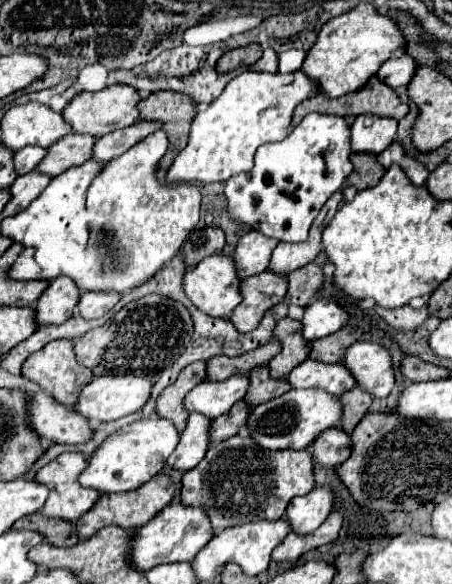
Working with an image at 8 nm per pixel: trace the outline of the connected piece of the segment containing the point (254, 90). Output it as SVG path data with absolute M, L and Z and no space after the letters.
M243 71L227 83L225 91L209 109L197 113L191 125L189 145L183 149L175 165L169 169L169 181L227 181L231 175L253 169L253 157L259 145L271 141L283 141L291 133L293 109L317 93L317 81L309 79L303 71L293 73L265 73L265 71Z

